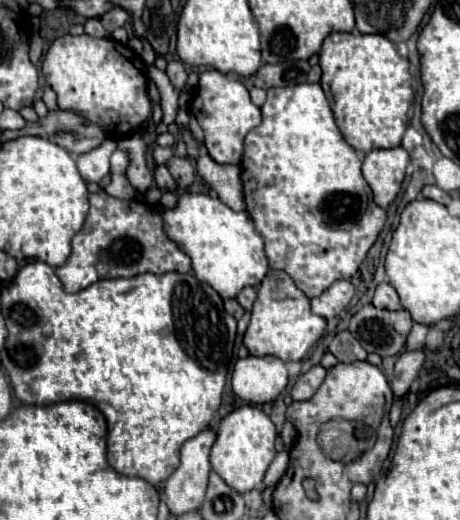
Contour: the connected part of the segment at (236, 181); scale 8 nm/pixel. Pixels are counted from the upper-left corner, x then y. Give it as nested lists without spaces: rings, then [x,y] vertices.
[[[200,146],[200,156],[196,160],[196,170],[202,180],[218,192],[218,198],[232,210],[244,210],[240,168],[234,164],[218,164],[210,158],[206,146]]]

